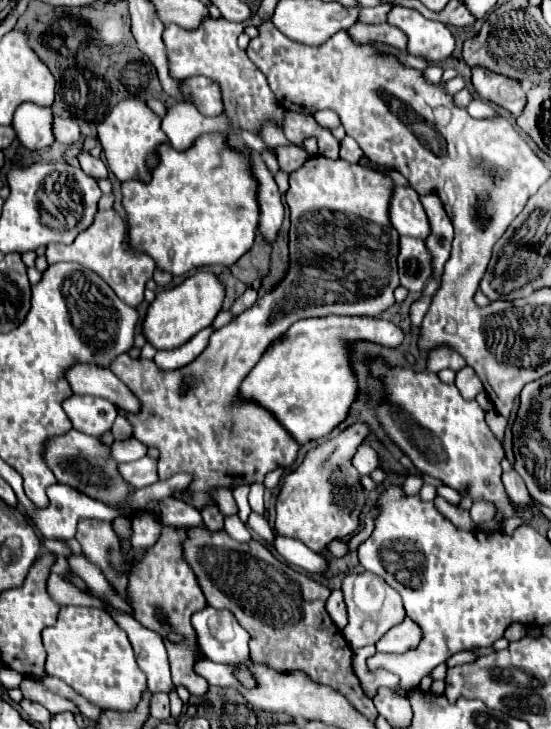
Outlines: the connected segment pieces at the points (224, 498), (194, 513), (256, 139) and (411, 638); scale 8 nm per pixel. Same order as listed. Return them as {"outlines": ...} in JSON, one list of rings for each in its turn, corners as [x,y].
{"outlines":[[[[220,488],[220,490],[214,492],[212,496],[216,498],[216,504],[218,504],[218,508],[220,508],[220,512],[222,512],[224,516],[232,516],[232,514],[238,512],[236,502],[234,502],[234,498],[232,498],[232,490],[222,490],[222,488]]],[[[168,497],[159,502],[159,506],[162,512],[162,522],[167,526],[207,528],[200,512],[182,501]]],[[[243,130],[241,132],[241,136],[246,142],[246,144],[248,144],[248,146],[250,146],[252,149],[256,150],[259,153],[262,153],[264,150],[270,150],[274,152],[274,149],[268,148],[268,146],[265,145],[265,143],[262,141],[262,139],[258,135],[250,131]]],[[[404,618],[396,628],[390,628],[384,638],[376,642],[378,652],[408,652],[416,648],[420,642],[420,628],[410,620]]]]}

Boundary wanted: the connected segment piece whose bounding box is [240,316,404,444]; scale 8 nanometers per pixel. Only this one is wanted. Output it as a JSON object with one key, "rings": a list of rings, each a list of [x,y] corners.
{"rings":[[[346,316],[298,320],[280,340],[274,340],[268,346],[268,352],[264,352],[240,386],[240,398],[268,408],[298,444],[306,444],[332,432],[346,418],[346,412],[356,398],[356,380],[350,372],[348,350],[344,344],[370,340],[394,348],[402,338],[402,330],[388,320]]]}

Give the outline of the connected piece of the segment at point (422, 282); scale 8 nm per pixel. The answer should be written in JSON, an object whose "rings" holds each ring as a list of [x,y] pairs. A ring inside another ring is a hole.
{"rings":[[[400,236],[398,274],[400,274],[400,284],[410,292],[420,292],[426,286],[432,268],[424,240],[412,236]]]}

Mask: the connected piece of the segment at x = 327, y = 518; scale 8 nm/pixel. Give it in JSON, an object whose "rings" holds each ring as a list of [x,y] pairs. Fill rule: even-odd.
{"rings":[[[352,424],[346,430],[342,430],[338,436],[324,440],[316,448],[312,448],[304,462],[288,476],[284,476],[282,490],[276,498],[276,534],[302,540],[310,550],[322,552],[332,540],[340,540],[344,536],[350,536],[358,530],[362,508],[366,506],[366,490],[360,484],[360,474],[352,464],[352,456],[358,448],[358,444],[368,436],[368,430],[364,424]]]}

